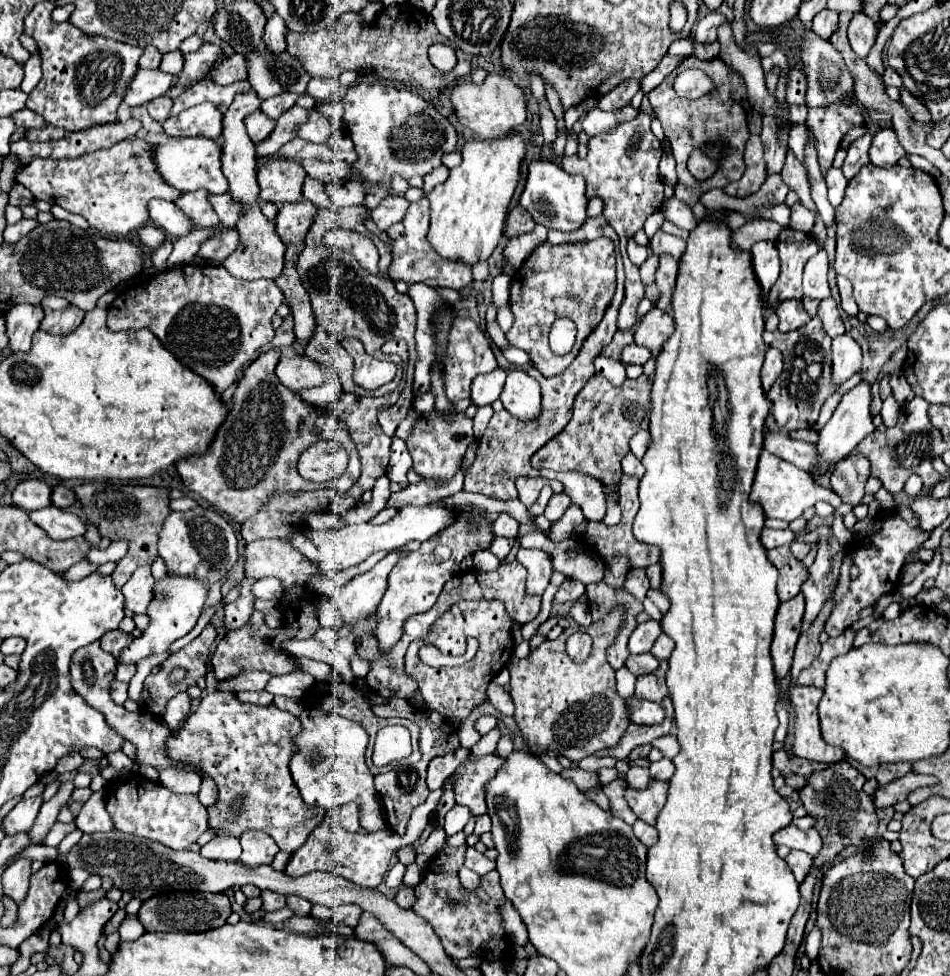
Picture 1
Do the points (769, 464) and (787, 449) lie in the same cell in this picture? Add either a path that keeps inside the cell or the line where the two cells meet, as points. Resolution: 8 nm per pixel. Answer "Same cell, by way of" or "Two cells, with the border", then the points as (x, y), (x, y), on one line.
Two cells, with the border (764, 450), (797, 467)

